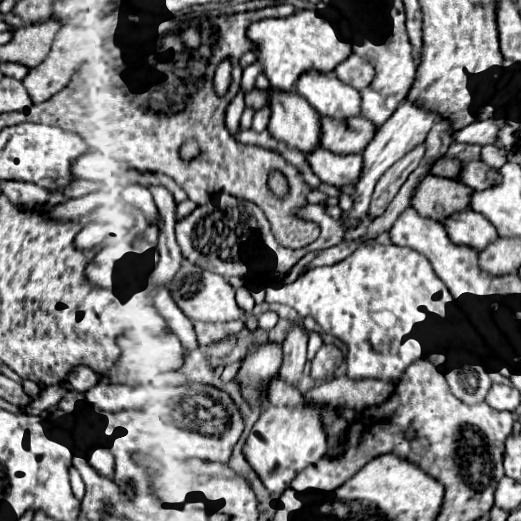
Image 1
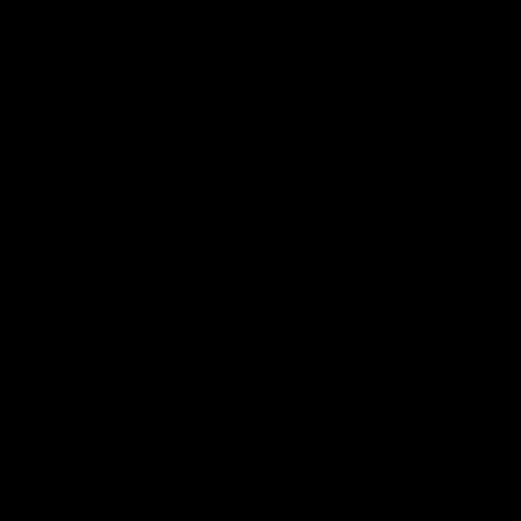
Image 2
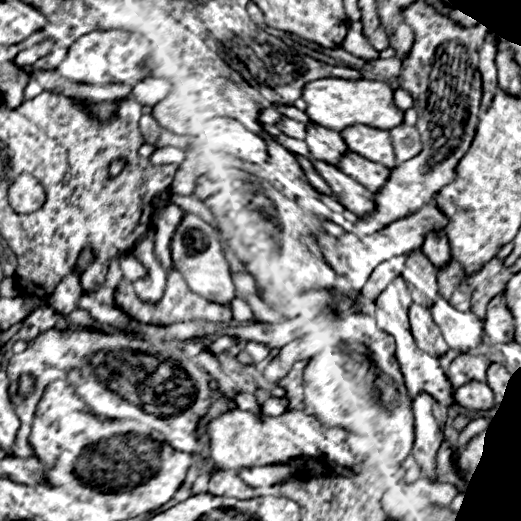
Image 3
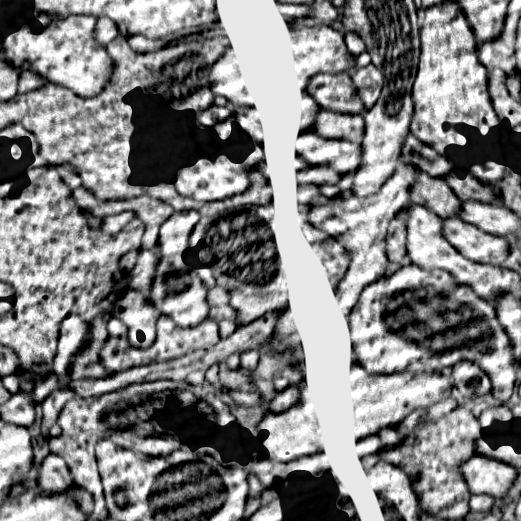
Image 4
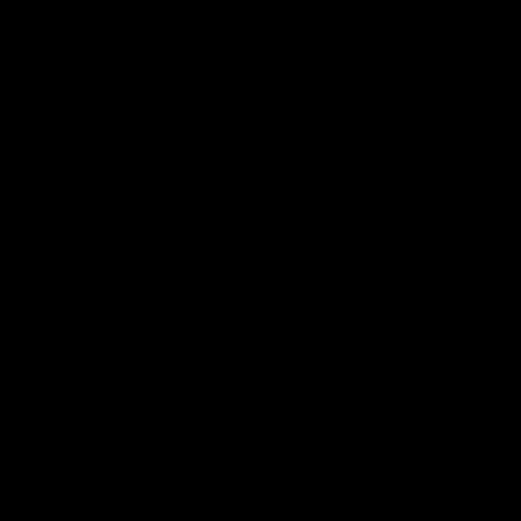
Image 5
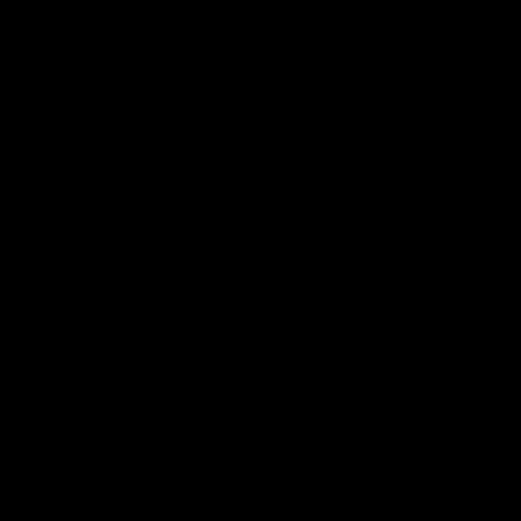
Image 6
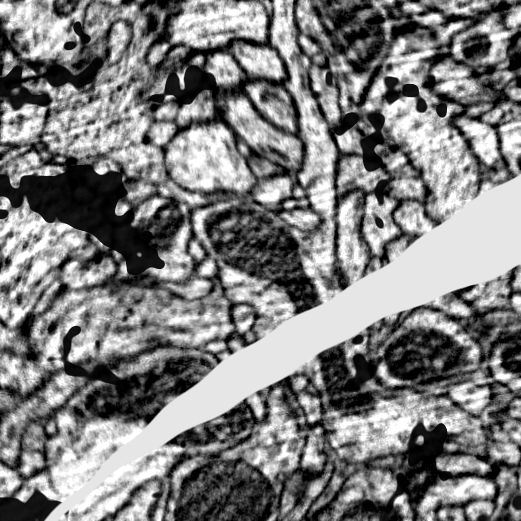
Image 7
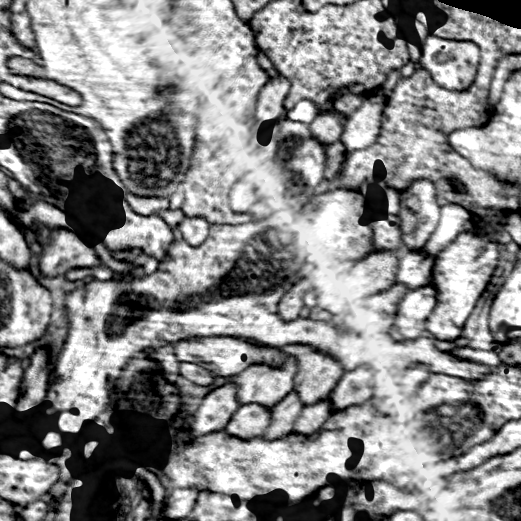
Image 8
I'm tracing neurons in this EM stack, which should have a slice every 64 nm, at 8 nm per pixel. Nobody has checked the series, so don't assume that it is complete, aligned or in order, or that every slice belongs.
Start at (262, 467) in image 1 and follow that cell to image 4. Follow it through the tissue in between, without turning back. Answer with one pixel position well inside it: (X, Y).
(363, 405)

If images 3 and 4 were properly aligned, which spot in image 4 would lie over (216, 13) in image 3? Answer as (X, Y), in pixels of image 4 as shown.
(107, 73)

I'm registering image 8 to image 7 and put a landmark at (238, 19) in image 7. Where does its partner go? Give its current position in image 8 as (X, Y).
(448, 311)

